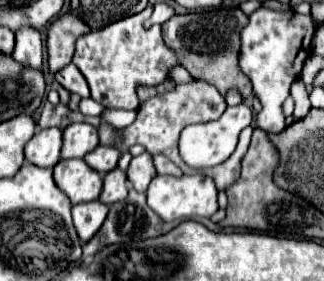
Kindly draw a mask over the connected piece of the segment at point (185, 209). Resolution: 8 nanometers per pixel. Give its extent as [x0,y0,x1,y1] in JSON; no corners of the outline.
[148,175,218,221]

